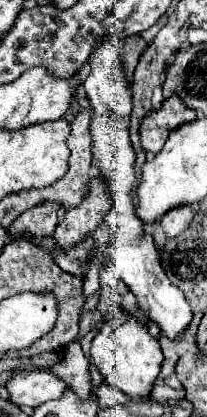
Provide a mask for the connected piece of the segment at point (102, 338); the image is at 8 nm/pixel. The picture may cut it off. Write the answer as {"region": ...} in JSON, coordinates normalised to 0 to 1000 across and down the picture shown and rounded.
{"region":[[[604,751],[517,765],[498,789],[440,818],[440,871],[498,899],[498,914],[565,933],[575,942],[623,947],[633,957],[720,952],[778,890],[778,866],[787,847],[768,818],[720,803],[691,775]]]}

